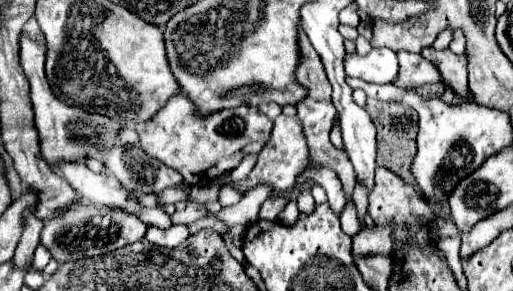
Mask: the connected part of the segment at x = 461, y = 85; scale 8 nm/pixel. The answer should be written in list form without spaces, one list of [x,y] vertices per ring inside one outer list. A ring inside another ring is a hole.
[[[425,47],[421,51],[425,59],[429,59],[439,71],[441,71],[441,81],[447,83],[455,93],[461,97],[471,97],[471,91],[467,87],[467,59],[465,55],[455,55],[449,49],[445,51],[435,51],[431,47]]]

